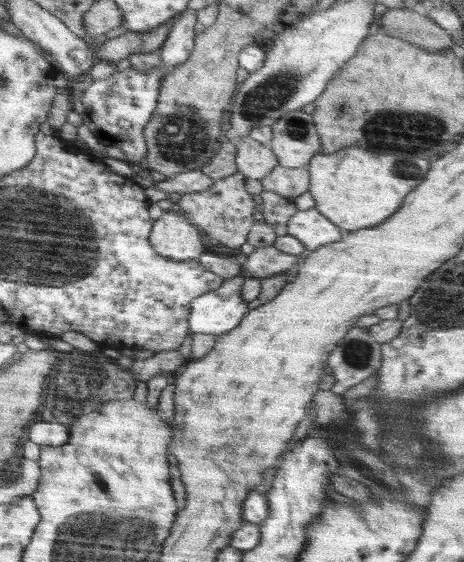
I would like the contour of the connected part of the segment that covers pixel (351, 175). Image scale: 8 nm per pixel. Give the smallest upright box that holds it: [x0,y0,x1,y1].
[307,147,429,232]

